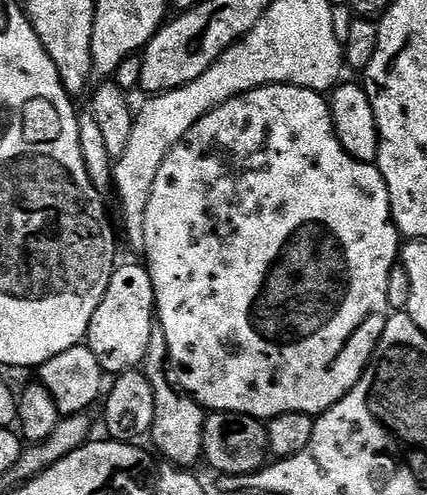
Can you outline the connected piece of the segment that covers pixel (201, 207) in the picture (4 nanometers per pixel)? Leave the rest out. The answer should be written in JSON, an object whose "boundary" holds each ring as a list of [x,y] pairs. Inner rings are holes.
{"boundary":[[[265,85],[260,89],[253,89],[247,93],[239,94],[230,101],[222,103],[212,111],[204,114],[201,119],[189,131],[170,153],[163,159],[159,167],[155,183],[150,189],[150,199],[147,201],[145,211],[145,248],[143,261],[151,275],[151,283],[155,287],[155,314],[156,324],[163,331],[167,339],[167,351],[169,352],[169,377],[178,389],[194,397],[206,410],[219,413],[238,413],[258,419],[272,419],[288,413],[307,413],[320,415],[326,413],[331,406],[339,403],[343,395],[347,395],[359,383],[359,379],[365,373],[369,362],[373,360],[373,352],[377,344],[381,342],[381,336],[385,330],[387,319],[391,316],[389,300],[387,299],[387,283],[393,270],[393,266],[399,261],[399,234],[393,223],[393,212],[389,206],[389,192],[383,175],[378,171],[376,164],[356,161],[351,155],[343,151],[343,147],[337,138],[337,132],[333,126],[333,116],[329,110],[328,100],[322,94],[293,85]]]}

